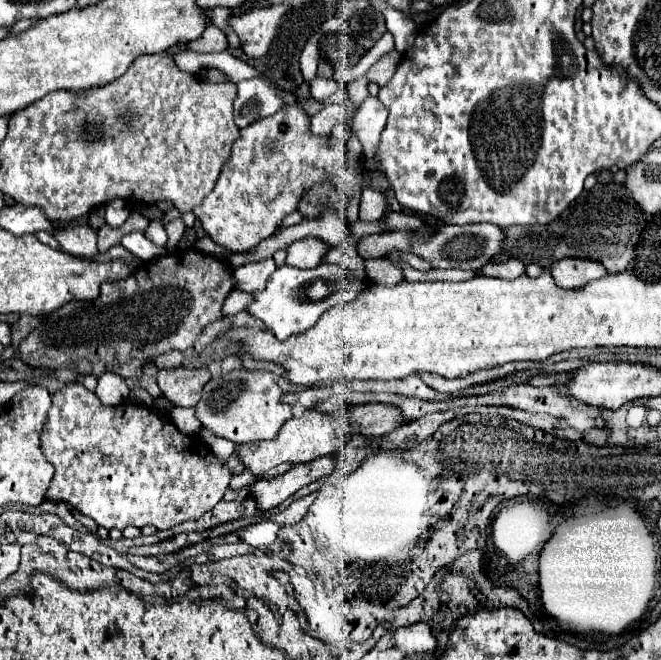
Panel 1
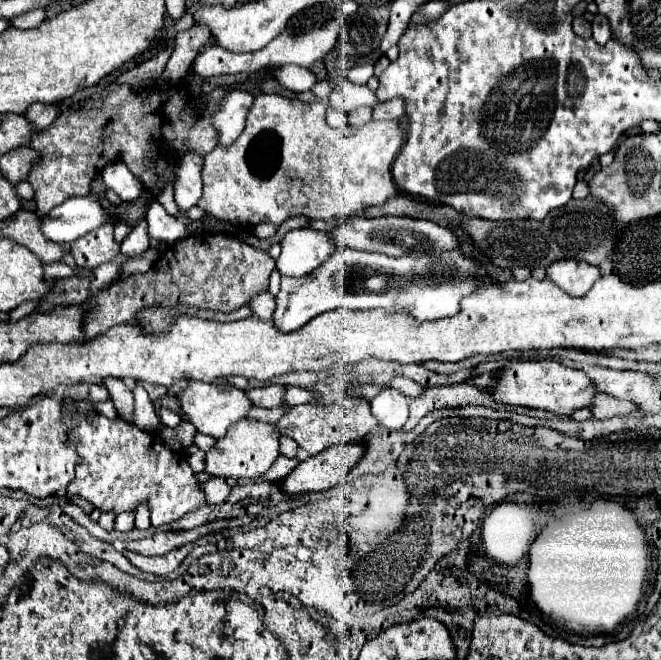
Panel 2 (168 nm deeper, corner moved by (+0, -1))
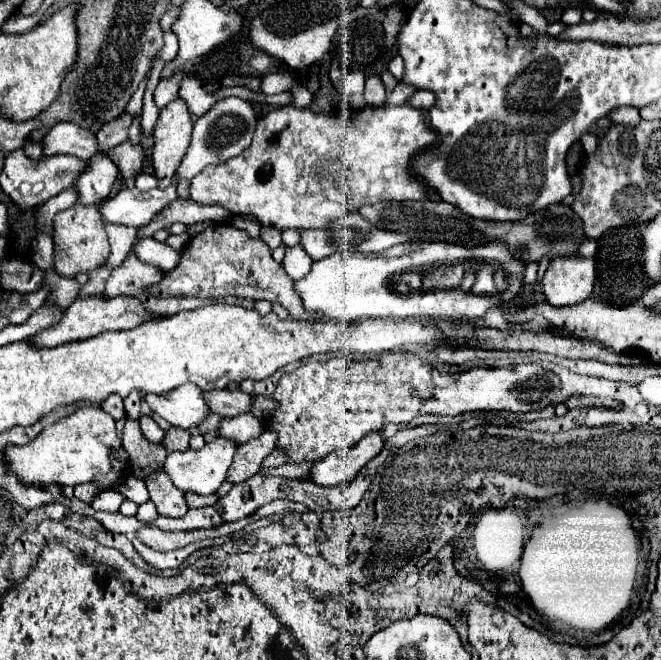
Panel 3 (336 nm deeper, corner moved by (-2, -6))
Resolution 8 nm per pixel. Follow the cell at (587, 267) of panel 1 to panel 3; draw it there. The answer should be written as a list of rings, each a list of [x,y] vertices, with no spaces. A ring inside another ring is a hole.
[[[556,257],[542,279],[546,301],[556,307],[582,303],[596,285],[596,263],[588,257]]]

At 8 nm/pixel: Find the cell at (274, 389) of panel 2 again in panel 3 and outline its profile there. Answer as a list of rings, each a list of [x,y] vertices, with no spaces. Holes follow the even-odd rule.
[[[220,389],[220,391],[208,391],[204,393],[208,403],[212,403],[214,413],[220,413],[222,417],[238,417],[244,413],[252,411],[254,405],[254,397],[256,395],[248,395],[244,391],[228,391],[228,389]]]

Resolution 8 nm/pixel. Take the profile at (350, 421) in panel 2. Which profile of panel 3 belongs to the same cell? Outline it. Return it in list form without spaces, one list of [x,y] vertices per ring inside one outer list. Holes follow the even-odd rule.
[[[266,429],[260,437],[240,445],[240,451],[236,451],[236,459],[232,463],[232,471],[228,471],[228,481],[240,483],[256,475],[260,471],[264,457],[270,455],[272,449],[276,449],[276,443],[278,443],[278,433]]]

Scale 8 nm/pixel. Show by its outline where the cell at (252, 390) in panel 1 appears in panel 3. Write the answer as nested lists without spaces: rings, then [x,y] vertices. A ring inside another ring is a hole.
[[[192,383],[178,387],[168,395],[146,395],[146,401],[152,411],[164,417],[168,423],[188,431],[196,431],[196,427],[212,413],[200,387]]]

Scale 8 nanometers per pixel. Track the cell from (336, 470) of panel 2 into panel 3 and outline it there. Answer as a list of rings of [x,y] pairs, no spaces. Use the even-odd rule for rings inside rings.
[[[380,433],[366,435],[354,447],[334,451],[324,459],[316,461],[310,469],[310,479],[320,487],[336,487],[340,483],[348,483],[370,459],[380,453],[382,447],[384,439]]]

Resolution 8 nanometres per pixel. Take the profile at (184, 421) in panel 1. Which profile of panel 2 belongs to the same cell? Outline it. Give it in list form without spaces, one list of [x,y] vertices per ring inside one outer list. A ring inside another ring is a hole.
[[[162,408],[160,412],[160,422],[164,424],[164,426],[170,426],[170,428],[174,428],[174,426],[178,426],[182,420],[180,420],[180,416],[176,414],[176,412],[172,412],[172,410],[168,410],[168,408]]]

